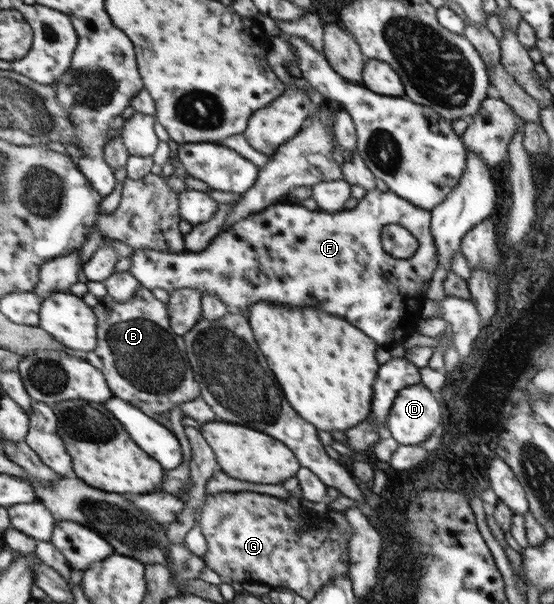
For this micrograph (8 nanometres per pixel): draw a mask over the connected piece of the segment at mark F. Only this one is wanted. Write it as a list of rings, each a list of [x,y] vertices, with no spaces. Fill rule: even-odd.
[[[374,188],[373,190],[367,190],[363,198],[360,198],[356,205],[352,209],[343,209],[334,213],[323,212],[319,210],[309,211],[296,201],[285,200],[277,202],[275,205],[268,206],[261,212],[250,214],[246,219],[240,220],[237,224],[234,224],[230,229],[221,232],[212,241],[211,244],[202,251],[186,251],[185,253],[170,253],[163,252],[157,249],[134,249],[133,254],[130,256],[131,266],[129,271],[137,280],[141,281],[142,286],[146,286],[153,290],[154,288],[163,288],[167,292],[173,292],[181,290],[182,288],[198,288],[202,290],[205,295],[211,294],[218,296],[229,309],[230,314],[243,314],[243,310],[247,308],[249,311],[257,302],[272,302],[273,304],[286,304],[286,306],[311,306],[311,308],[319,308],[323,312],[329,312],[329,314],[335,314],[343,320],[347,320],[349,324],[355,324],[355,328],[359,328],[361,332],[365,332],[367,336],[371,336],[371,340],[375,340],[377,344],[383,344],[385,342],[395,342],[395,340],[401,340],[405,336],[413,333],[419,320],[423,320],[421,312],[421,304],[425,303],[425,295],[421,296],[421,290],[423,290],[423,282],[429,281],[433,270],[435,270],[435,240],[432,234],[429,234],[429,212],[427,209],[421,210],[411,204],[408,200],[403,200],[403,197],[397,196],[394,192],[386,190],[385,192]],[[387,224],[396,224],[405,228],[411,233],[411,236],[415,237],[418,245],[414,254],[410,259],[395,259],[385,254],[383,247],[380,243],[380,232],[382,228]]]

